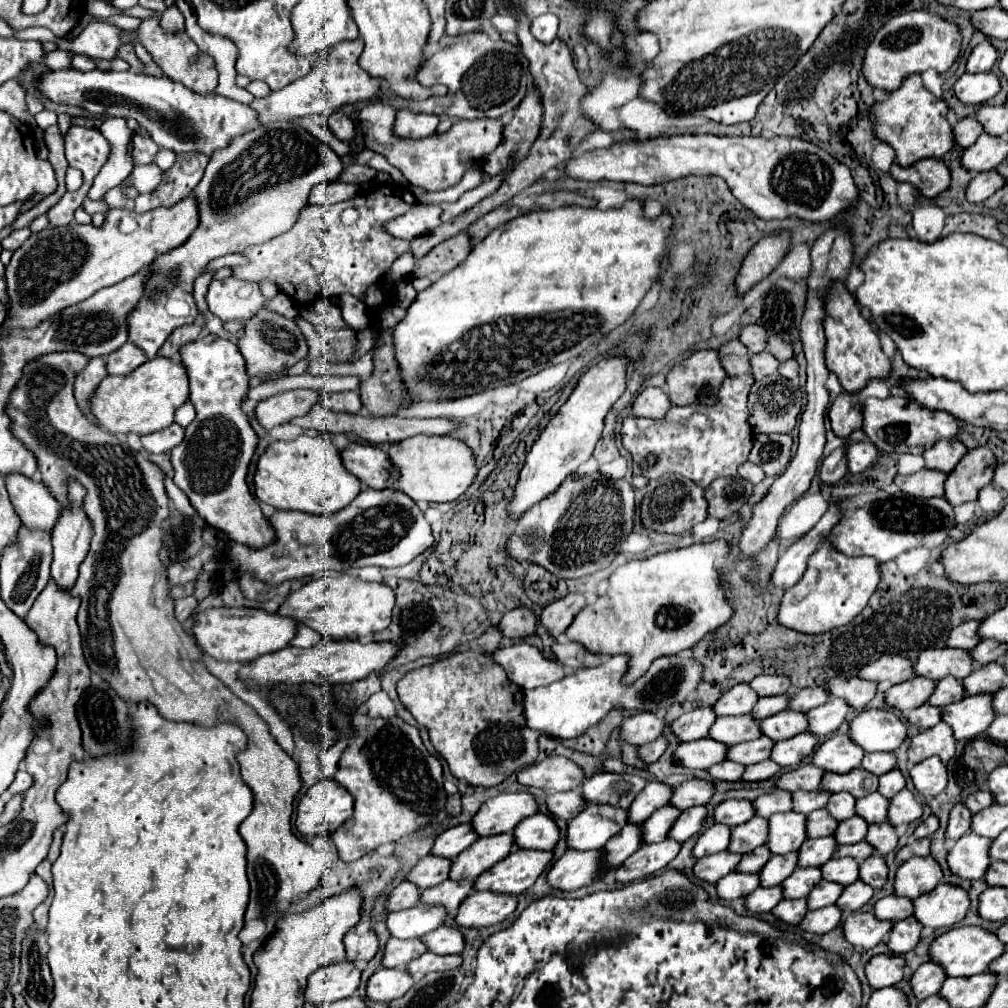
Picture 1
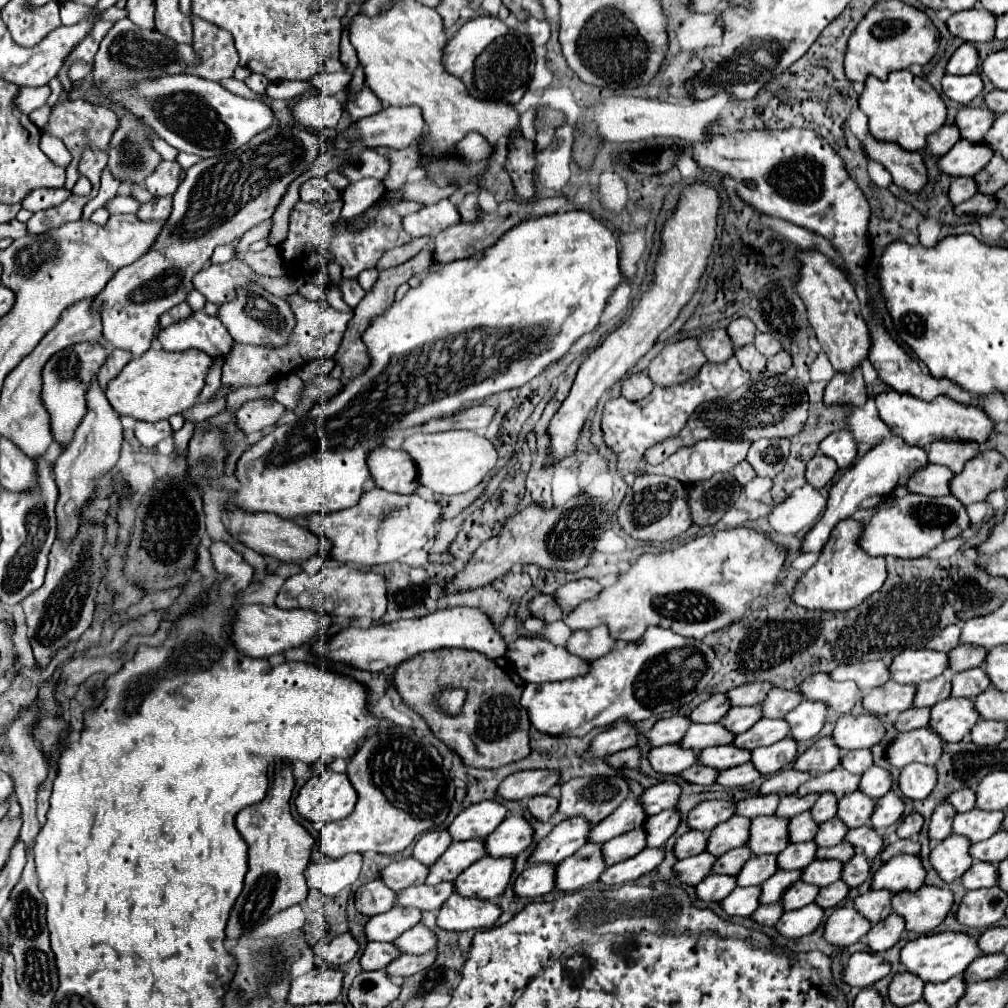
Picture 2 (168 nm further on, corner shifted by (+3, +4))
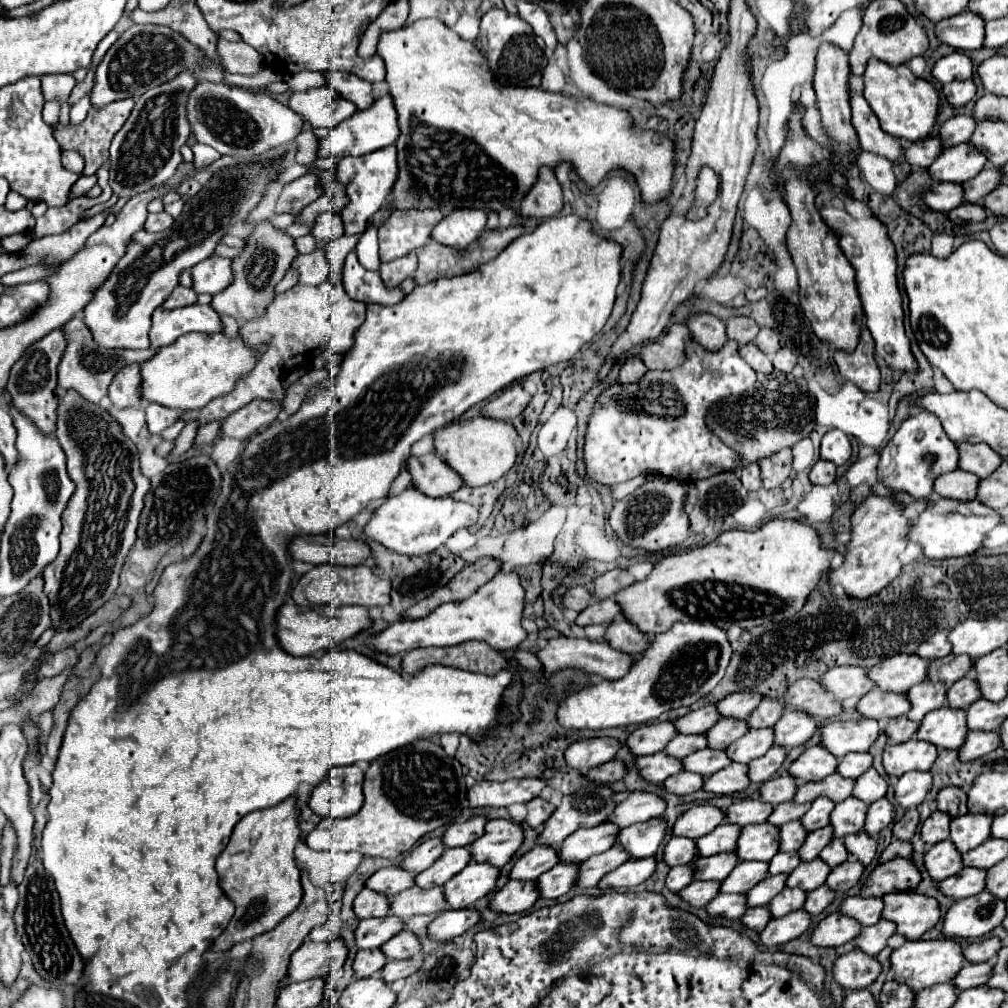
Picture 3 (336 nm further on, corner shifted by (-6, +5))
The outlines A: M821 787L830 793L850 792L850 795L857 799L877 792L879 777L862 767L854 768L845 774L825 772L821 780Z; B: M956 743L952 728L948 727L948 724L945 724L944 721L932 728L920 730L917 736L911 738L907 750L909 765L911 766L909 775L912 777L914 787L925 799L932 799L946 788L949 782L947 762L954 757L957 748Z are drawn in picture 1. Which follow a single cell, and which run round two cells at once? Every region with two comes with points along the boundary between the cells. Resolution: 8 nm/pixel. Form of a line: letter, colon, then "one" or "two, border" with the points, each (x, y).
A: one
B: two, border (910, 765), (931, 755), (936, 755), (946, 765)

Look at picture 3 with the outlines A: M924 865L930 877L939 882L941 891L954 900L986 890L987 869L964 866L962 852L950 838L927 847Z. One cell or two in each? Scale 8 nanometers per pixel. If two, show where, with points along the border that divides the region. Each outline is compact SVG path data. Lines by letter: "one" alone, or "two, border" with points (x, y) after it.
A: two, border (965, 866), (957, 874), (948, 876), (939, 882)

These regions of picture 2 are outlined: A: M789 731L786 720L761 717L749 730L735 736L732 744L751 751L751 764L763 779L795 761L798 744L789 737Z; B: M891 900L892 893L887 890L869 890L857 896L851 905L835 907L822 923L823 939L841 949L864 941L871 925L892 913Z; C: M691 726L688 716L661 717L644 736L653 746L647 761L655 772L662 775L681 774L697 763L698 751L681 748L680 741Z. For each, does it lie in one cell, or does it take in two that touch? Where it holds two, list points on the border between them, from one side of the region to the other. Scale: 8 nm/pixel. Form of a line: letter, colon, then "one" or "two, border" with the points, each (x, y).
A: two, border (788, 735), (774, 743), (759, 746), (751, 751)
B: two, border (850, 905), (861, 914), (871, 924)
C: two, border (679, 743), (666, 743), (652, 748)

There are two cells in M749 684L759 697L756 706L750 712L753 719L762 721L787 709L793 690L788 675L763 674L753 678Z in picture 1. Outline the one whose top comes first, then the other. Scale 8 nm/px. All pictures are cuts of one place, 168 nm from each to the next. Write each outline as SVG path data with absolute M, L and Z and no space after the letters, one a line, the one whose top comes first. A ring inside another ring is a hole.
M763 674L753 678L749 684L753 691L757 692L758 697L779 696L793 690L793 684L788 675Z
M791 692L779 696L759 697L750 714L752 714L753 719L758 721L775 716L775 714L787 709L789 697L791 697Z

